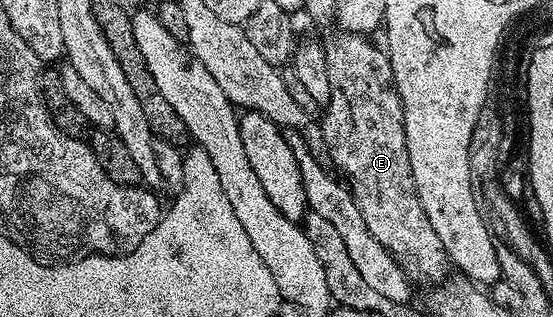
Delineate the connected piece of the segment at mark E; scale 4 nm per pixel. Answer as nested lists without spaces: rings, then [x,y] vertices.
[[[335,29],[328,39],[322,40],[325,65],[329,71],[329,101],[321,115],[323,146],[326,154],[331,154],[332,161],[339,166],[338,174],[345,180],[357,209],[361,209],[369,233],[373,233],[383,248],[399,260],[412,280],[439,285],[446,278],[447,267],[449,271],[449,260],[441,245],[441,237],[437,237],[433,225],[429,225],[429,217],[425,217],[425,209],[421,209],[421,197],[417,197],[405,141],[403,103],[395,88],[391,58],[380,44],[378,47],[367,38],[366,34],[354,35],[351,31]]]

